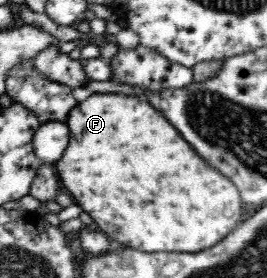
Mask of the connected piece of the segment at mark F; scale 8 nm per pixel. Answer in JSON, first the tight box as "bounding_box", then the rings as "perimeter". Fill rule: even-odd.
{"bounding_box":[54,93,243,253],"perimeter":[[[95,93],[85,101],[78,102],[75,109],[71,109],[71,113],[67,115],[66,124],[69,133],[71,133],[71,141],[69,141],[69,147],[63,151],[61,159],[54,164],[60,184],[67,189],[68,193],[71,191],[75,201],[95,219],[95,223],[99,223],[99,227],[107,235],[117,239],[119,243],[125,243],[133,249],[141,249],[141,251],[149,251],[149,253],[155,253],[155,251],[197,253],[197,251],[203,251],[203,249],[209,249],[209,247],[217,245],[221,239],[225,239],[225,235],[229,235],[243,221],[243,203],[241,203],[239,189],[225,175],[221,175],[221,171],[209,167],[207,161],[203,161],[193,151],[193,147],[181,137],[181,133],[146,99],[140,96],[126,96],[125,94]]]}

